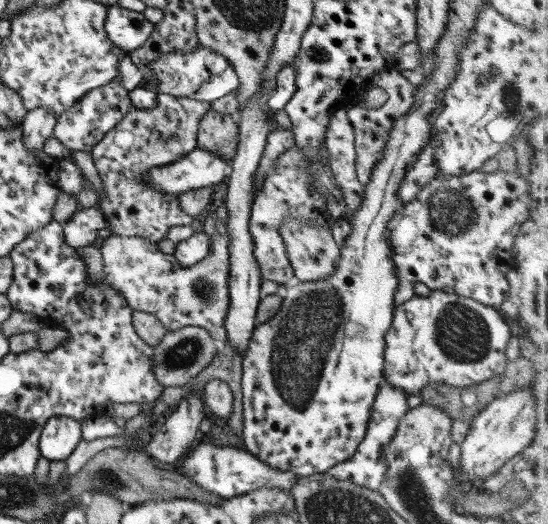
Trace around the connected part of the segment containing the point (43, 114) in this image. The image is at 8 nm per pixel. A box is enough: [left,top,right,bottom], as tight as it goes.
[21,106,57,150]

